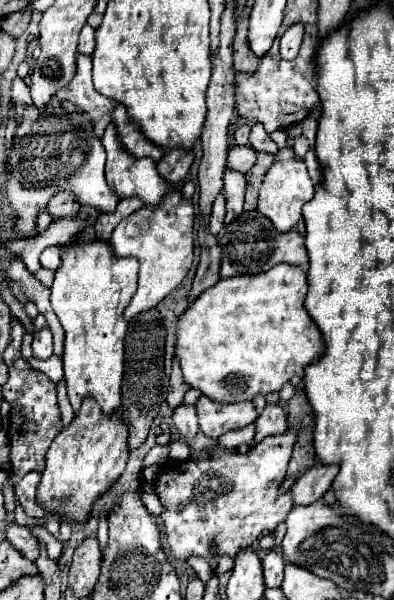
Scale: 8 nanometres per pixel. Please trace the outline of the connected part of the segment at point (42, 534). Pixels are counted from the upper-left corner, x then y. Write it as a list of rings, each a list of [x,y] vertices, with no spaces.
[[[31,527],[31,531],[33,531],[35,535],[39,535],[39,539],[47,545],[47,553],[49,553],[51,559],[57,561],[57,559],[63,555],[63,543],[59,543],[53,535],[49,535],[45,527]]]

